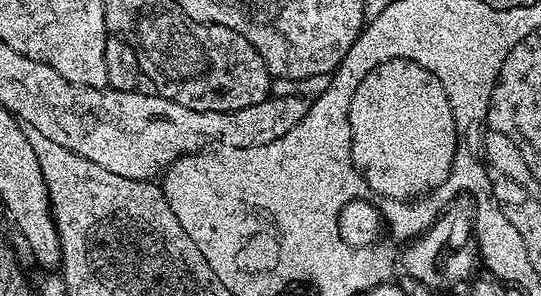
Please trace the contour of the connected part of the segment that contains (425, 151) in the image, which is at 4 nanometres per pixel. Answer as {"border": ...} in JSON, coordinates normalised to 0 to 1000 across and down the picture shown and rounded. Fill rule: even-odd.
{"border":[[[723,199],[719,209],[699,216],[667,270],[667,287],[654,307],[652,345],[647,348],[647,453],[649,453],[649,541],[656,564],[664,571],[673,618],[699,652],[701,662],[726,666],[730,672],[767,672],[771,662],[787,659],[799,639],[813,625],[828,598],[835,571],[835,547],[841,534],[841,514],[847,490],[847,459],[843,453],[841,402],[835,385],[835,355],[823,318],[821,294],[797,240],[784,226],[771,223],[767,209],[756,199]]]}

